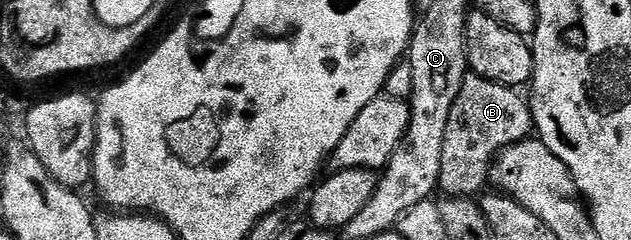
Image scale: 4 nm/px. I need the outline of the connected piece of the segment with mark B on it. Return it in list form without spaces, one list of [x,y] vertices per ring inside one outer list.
[[[467,73],[464,84],[460,84],[460,96],[452,104],[452,116],[448,116],[448,132],[444,132],[444,153],[440,155],[440,180],[438,190],[451,198],[474,198],[487,189],[490,168],[502,150],[512,144],[531,137],[534,118],[530,115],[530,104],[517,89],[501,86],[492,80],[484,80],[479,74]]]

